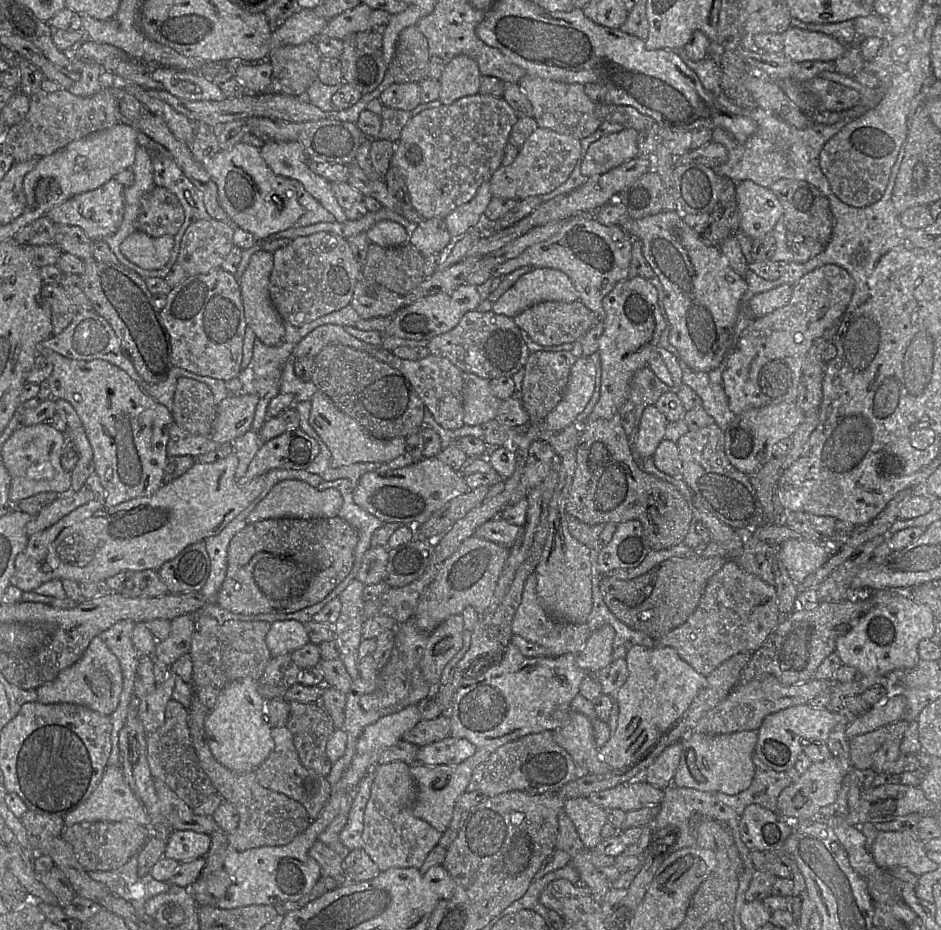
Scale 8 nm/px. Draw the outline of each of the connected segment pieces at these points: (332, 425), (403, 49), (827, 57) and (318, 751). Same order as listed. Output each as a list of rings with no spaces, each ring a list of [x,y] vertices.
[[[317,391],[310,401],[309,424],[329,448],[332,455],[332,468],[355,463],[389,462],[406,452],[406,437],[389,440],[372,437],[357,421],[340,411],[322,391]]]
[[[418,25],[401,34],[389,71],[397,84],[418,83],[428,79],[431,59],[429,43]]]
[[[793,28],[785,35],[784,55],[797,63],[835,61],[843,57],[848,48],[836,37],[823,32]]]
[[[288,702],[290,714],[285,727],[293,736],[301,764],[326,777],[332,767],[326,745],[335,730],[330,716],[316,703]]]

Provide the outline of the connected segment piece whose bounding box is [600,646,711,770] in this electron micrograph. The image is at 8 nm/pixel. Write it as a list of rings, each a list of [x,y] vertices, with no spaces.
[[[634,646],[625,658],[630,675],[616,695],[620,708],[618,727],[604,747],[600,748],[602,759],[613,770],[627,766],[659,742],[667,730],[686,712],[699,692],[711,684],[711,676],[692,666],[671,647]]]

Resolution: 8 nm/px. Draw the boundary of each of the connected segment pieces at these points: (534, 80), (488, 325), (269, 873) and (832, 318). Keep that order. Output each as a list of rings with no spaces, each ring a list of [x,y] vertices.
[[[528,74],[519,83],[533,106],[533,116],[540,128],[582,140],[593,135],[605,122],[605,111],[594,103],[582,84],[557,82]]]
[[[477,310],[465,313],[453,329],[429,340],[427,348],[430,354],[449,359],[464,373],[488,380],[513,376],[524,368],[531,354],[513,318]]]
[[[323,808],[306,830],[286,845],[262,846],[244,851],[229,848],[224,860],[224,869],[231,884],[216,906],[228,910],[249,905],[274,906],[285,901],[298,901],[311,891],[321,877],[320,865],[309,855],[309,849],[328,825],[329,816]]]
[[[824,267],[794,285],[792,297],[785,307],[752,320],[748,330],[744,328],[722,383],[735,415],[751,408],[798,400],[802,367],[809,350],[829,330],[835,330],[836,334],[855,287],[853,276],[845,268]]]

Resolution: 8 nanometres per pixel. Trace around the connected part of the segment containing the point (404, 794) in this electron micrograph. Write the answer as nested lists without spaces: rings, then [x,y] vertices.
[[[394,761],[377,764],[373,769],[375,777],[364,811],[363,850],[380,871],[393,867],[419,869],[428,854],[439,845],[443,833],[412,813],[418,797],[418,787],[410,773],[410,765]]]

